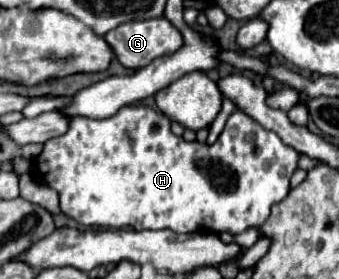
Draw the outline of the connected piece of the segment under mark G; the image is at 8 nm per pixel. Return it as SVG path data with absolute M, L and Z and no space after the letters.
M146 19L146 21L128 21L112 29L108 35L104 35L104 41L114 51L114 57L128 69L140 69L146 67L150 61L154 61L160 55L170 55L180 47L180 31L166 19Z

